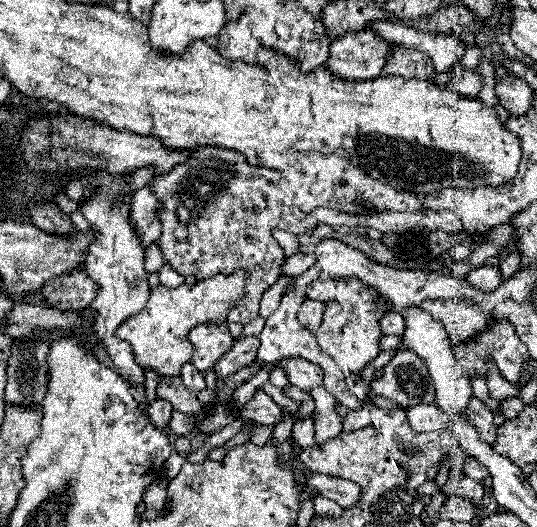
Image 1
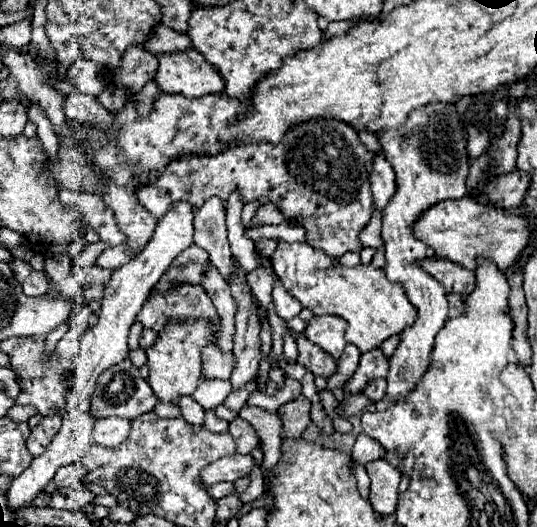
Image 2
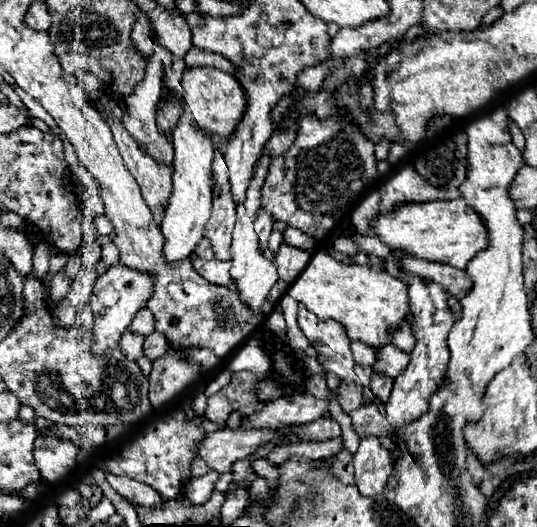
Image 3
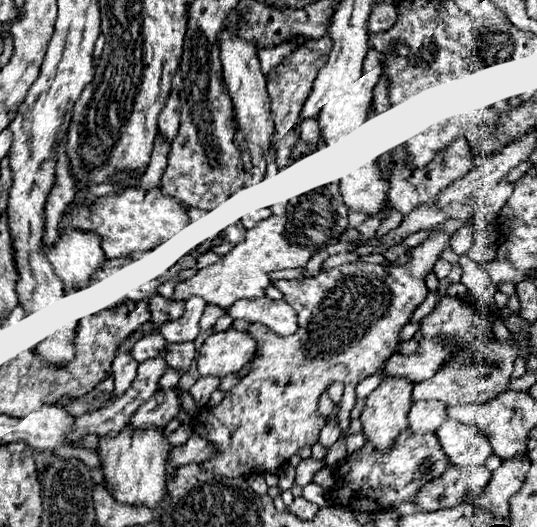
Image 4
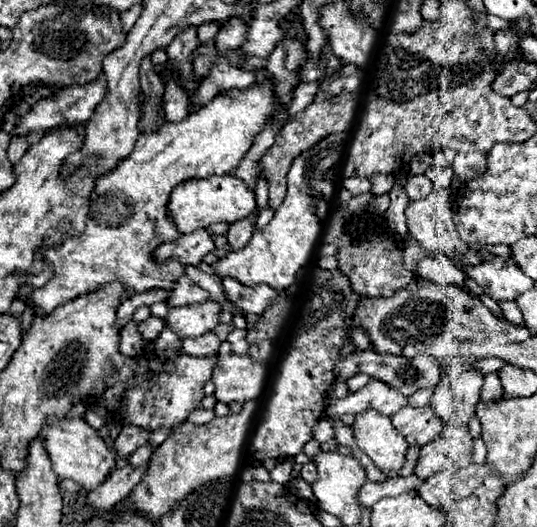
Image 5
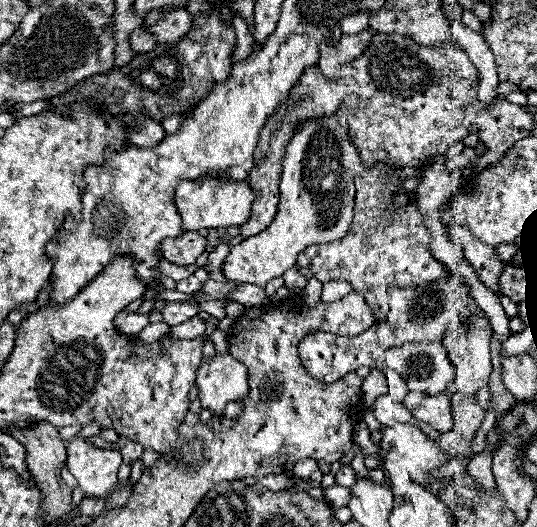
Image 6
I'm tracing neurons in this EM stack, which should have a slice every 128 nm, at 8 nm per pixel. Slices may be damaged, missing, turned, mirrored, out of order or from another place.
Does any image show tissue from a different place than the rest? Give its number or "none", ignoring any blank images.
none

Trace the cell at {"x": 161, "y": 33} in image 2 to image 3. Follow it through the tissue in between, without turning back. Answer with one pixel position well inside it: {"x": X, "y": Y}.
{"x": 199, "y": 57}

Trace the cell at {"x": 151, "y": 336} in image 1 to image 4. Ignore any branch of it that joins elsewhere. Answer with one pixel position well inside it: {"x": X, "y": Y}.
{"x": 316, "y": 214}

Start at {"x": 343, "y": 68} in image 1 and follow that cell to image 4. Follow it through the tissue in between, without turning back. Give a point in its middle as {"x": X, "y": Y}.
{"x": 291, "y": 83}

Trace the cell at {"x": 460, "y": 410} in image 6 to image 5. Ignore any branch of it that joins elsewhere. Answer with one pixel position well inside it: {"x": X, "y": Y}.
{"x": 451, "y": 449}

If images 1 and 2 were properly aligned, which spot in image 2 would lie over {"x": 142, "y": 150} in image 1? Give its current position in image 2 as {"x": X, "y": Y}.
{"x": 398, "y": 138}

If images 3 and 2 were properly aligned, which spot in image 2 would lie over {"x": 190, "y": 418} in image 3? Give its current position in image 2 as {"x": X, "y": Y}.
{"x": 216, "y": 445}

